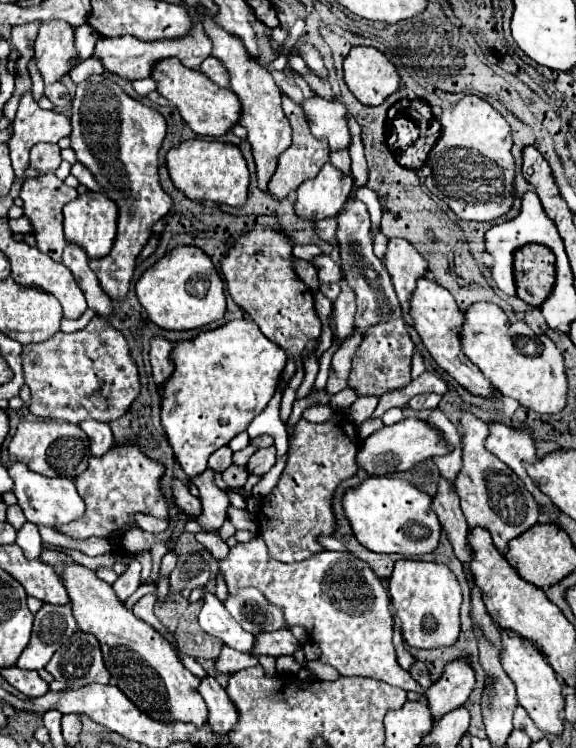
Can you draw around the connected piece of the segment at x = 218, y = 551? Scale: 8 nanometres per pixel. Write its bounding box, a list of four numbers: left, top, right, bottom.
[195,533,229,559]

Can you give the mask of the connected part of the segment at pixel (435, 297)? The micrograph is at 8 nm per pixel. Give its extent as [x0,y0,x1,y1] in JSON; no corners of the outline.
[409,277,493,397]

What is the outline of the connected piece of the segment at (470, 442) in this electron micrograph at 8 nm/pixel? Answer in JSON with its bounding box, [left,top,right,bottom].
[455,411,539,553]

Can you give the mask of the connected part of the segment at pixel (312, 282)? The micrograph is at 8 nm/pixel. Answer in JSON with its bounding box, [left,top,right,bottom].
[293,257,319,293]

